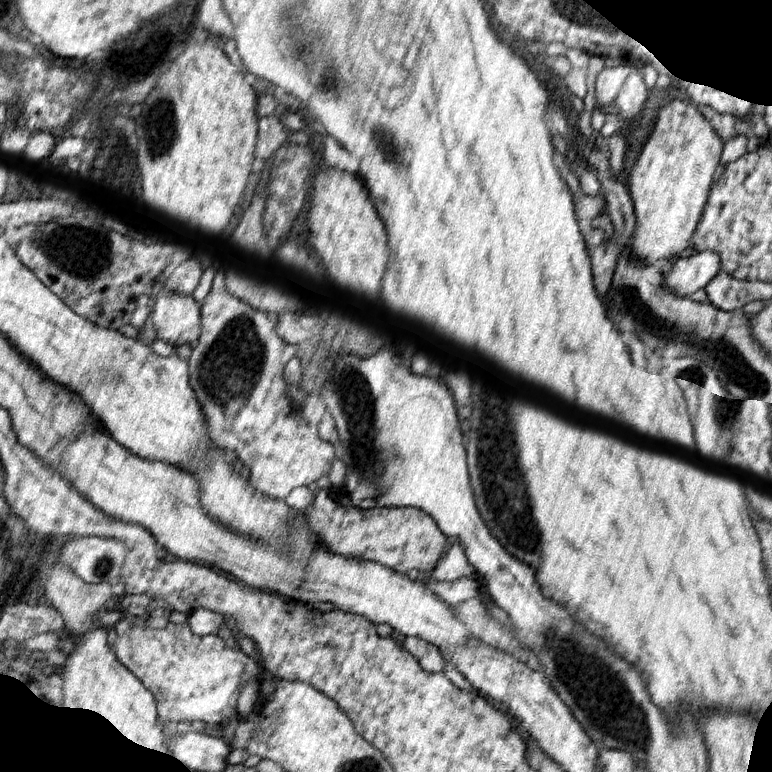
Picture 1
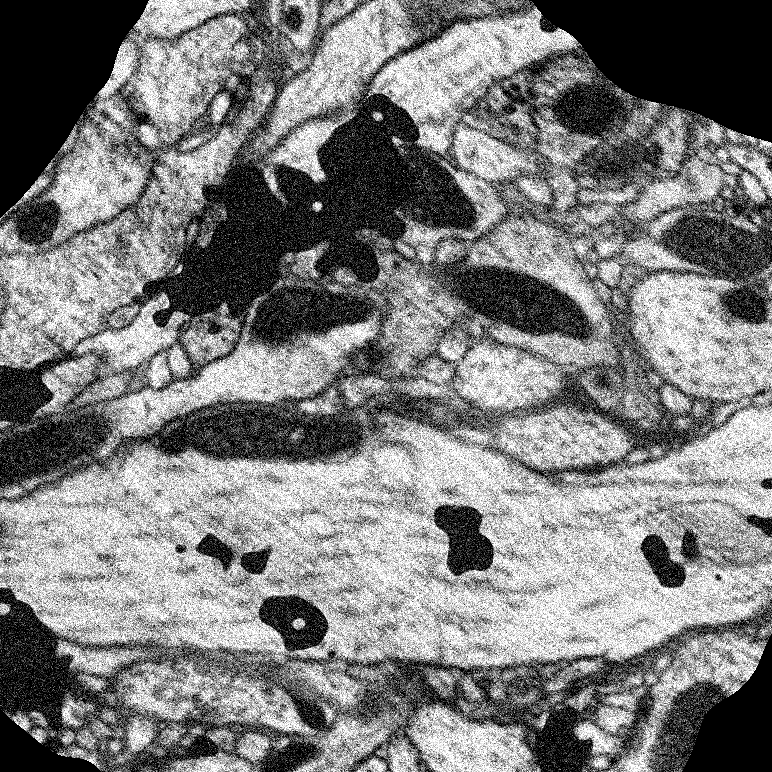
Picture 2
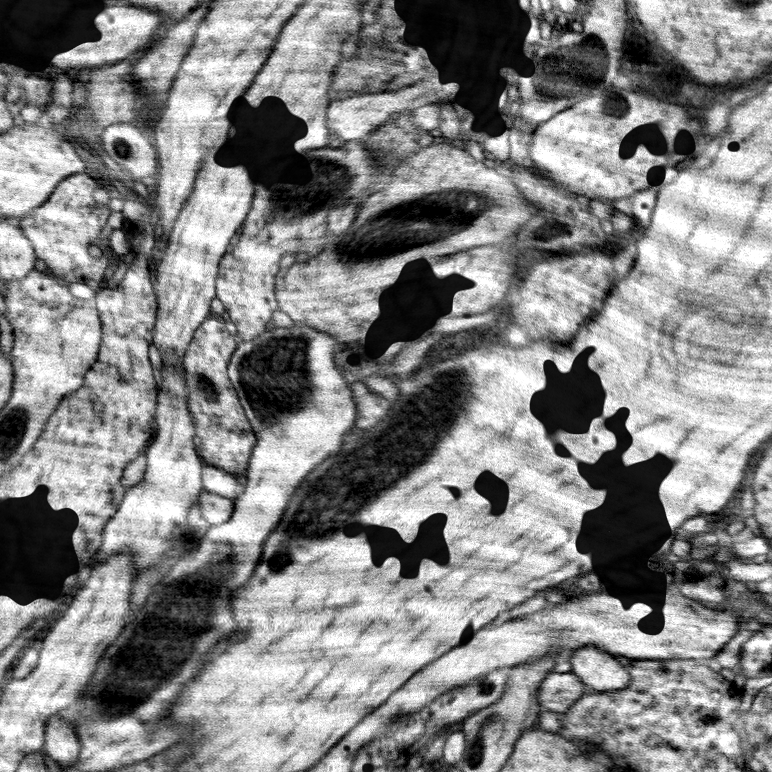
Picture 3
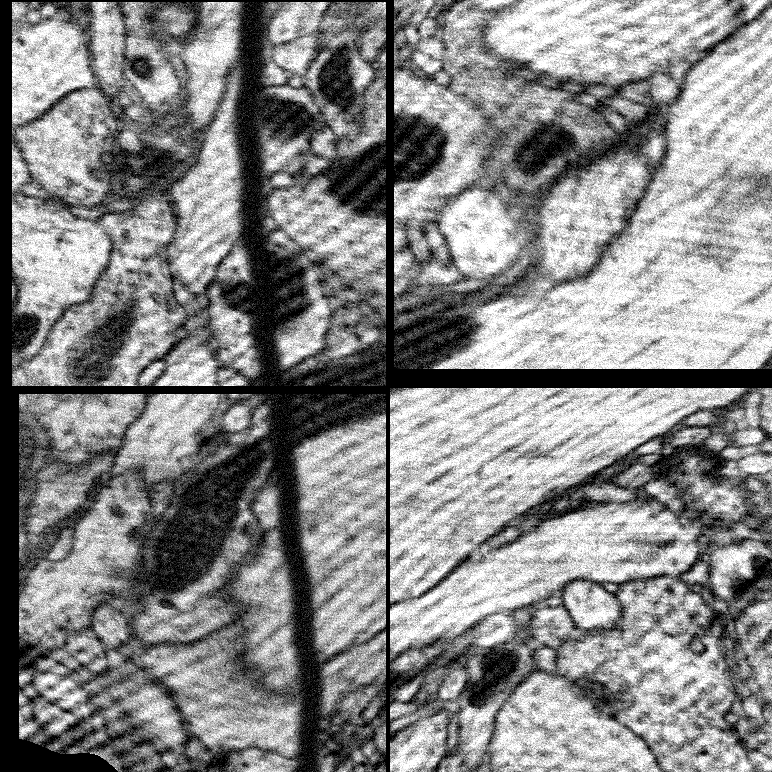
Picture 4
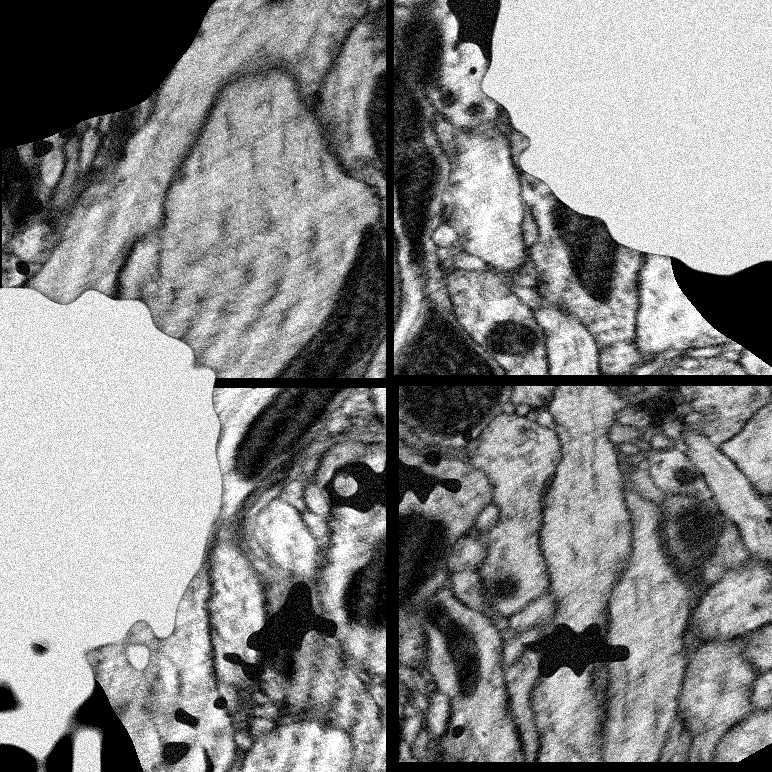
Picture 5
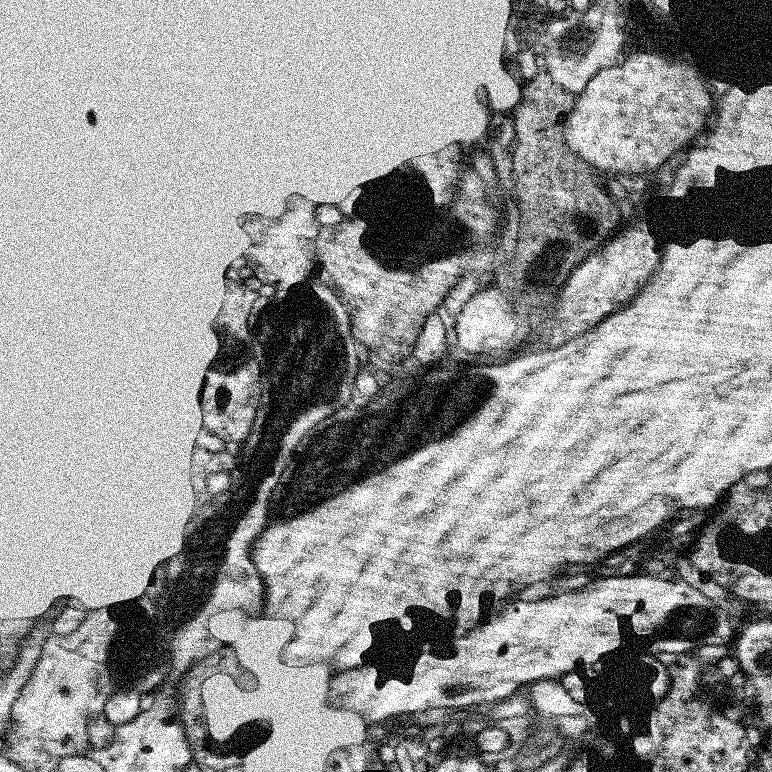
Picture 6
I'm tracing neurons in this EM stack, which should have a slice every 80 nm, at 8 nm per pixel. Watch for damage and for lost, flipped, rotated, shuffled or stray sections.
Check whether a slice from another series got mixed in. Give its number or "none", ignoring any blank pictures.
none

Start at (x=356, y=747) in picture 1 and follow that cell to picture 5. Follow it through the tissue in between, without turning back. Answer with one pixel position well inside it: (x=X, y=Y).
(x=683, y=311)

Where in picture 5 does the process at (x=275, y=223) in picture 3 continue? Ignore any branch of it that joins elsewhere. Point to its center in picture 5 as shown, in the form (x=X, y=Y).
(x=521, y=458)

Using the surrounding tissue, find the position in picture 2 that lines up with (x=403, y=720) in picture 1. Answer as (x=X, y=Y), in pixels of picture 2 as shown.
(x=74, y=284)

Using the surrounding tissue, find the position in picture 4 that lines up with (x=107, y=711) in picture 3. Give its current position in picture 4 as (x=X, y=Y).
(x=148, y=594)

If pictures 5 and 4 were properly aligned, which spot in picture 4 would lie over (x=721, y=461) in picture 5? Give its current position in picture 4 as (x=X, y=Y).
(x=99, y=67)

